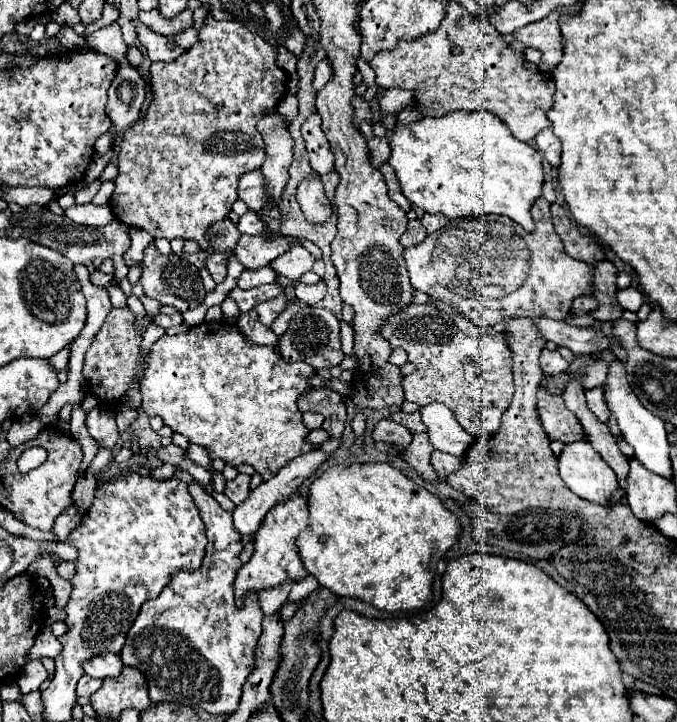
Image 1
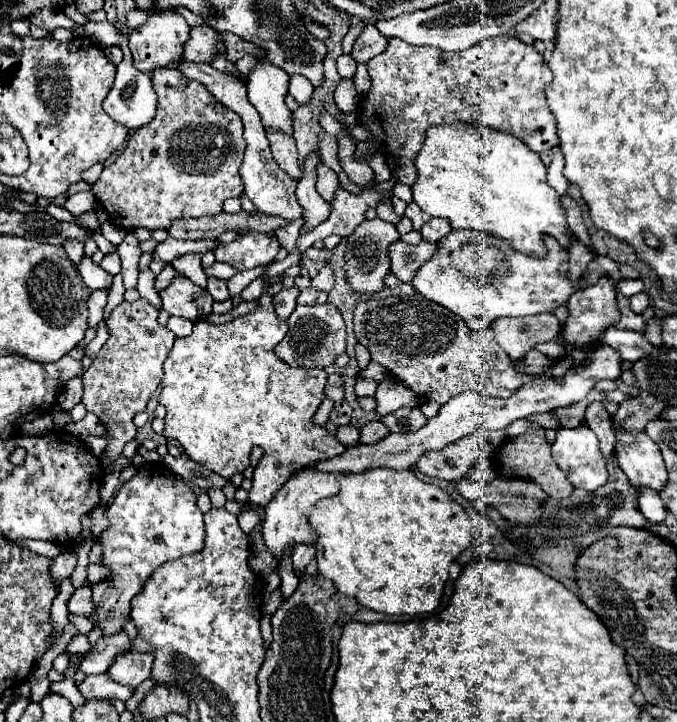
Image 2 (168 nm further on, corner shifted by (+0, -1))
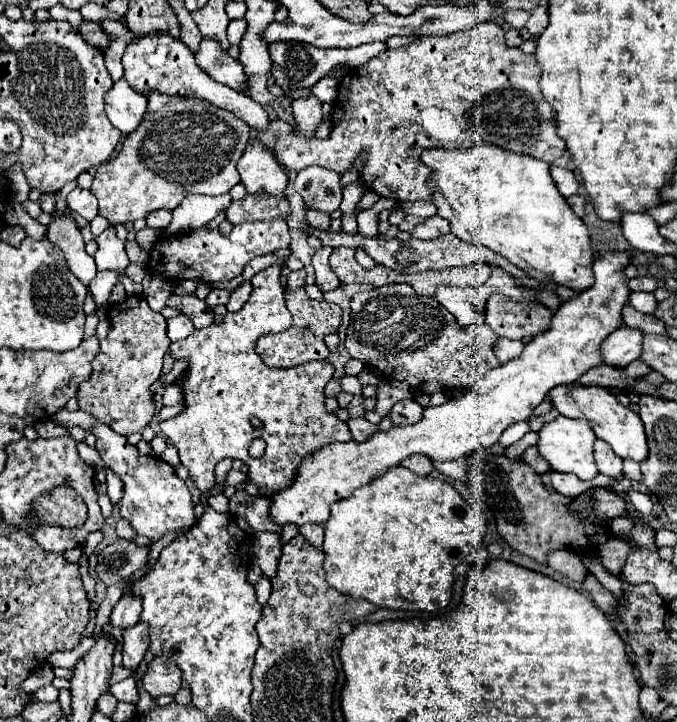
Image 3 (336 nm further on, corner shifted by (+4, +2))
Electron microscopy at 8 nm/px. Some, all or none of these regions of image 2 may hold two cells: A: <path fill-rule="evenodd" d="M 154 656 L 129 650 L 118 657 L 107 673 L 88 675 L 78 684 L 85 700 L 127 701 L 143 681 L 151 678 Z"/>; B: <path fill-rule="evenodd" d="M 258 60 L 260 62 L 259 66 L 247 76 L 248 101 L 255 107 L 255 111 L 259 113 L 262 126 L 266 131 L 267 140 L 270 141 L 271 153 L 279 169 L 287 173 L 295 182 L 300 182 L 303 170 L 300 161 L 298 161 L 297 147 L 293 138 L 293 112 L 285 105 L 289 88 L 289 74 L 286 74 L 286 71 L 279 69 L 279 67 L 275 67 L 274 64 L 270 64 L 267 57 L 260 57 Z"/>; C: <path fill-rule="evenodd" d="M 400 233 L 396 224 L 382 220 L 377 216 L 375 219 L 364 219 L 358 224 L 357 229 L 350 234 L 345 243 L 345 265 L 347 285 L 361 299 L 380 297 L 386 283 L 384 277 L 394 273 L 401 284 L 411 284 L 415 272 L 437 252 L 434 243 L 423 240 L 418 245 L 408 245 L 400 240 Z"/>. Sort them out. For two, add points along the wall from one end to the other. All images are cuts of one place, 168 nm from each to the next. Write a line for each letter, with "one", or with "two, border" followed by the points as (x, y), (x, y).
A: two, border (106, 674), (121, 684), (134, 689)
B: two, border (266, 131), (279, 129), (292, 137)
C: two, border (399, 240), (396, 240), (389, 247), (388, 256), (391, 270)

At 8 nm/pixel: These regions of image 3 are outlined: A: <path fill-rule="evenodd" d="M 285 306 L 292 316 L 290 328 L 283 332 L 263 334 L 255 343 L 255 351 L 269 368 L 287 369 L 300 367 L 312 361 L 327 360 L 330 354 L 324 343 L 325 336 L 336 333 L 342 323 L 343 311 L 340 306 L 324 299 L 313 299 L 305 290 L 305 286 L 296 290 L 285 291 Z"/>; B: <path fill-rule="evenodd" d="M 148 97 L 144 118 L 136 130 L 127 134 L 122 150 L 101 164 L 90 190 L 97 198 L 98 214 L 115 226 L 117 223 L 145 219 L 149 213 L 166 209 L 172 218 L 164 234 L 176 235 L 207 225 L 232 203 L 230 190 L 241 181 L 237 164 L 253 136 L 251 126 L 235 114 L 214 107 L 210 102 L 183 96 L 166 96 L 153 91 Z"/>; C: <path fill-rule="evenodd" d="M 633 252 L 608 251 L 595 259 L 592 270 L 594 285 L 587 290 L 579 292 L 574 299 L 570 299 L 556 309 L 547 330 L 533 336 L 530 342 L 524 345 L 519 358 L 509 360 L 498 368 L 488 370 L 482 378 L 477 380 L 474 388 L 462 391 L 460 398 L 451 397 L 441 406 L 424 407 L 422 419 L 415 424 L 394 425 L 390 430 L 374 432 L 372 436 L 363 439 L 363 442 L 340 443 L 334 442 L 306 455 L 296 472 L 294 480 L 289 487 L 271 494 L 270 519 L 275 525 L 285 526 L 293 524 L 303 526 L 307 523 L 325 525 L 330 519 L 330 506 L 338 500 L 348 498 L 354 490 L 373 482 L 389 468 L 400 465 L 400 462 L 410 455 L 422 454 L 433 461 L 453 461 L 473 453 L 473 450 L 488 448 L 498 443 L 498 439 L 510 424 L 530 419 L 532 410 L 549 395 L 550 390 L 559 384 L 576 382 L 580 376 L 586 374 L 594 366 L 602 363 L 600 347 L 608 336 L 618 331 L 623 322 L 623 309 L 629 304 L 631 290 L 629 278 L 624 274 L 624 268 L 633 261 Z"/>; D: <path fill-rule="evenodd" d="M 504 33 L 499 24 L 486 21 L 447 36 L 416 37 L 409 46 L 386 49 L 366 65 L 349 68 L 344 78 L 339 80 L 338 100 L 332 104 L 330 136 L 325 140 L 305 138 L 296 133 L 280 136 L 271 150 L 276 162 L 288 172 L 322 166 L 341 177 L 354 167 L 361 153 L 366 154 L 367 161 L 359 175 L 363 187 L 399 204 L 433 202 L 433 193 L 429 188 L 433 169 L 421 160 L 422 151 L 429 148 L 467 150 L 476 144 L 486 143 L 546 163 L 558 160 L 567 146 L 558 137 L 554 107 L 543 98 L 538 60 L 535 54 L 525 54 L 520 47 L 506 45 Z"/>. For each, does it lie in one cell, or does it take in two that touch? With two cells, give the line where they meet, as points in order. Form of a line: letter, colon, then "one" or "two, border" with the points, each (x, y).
A: one
B: two, border (228, 193), (212, 195), (191, 193), (171, 211)
C: one
D: one

